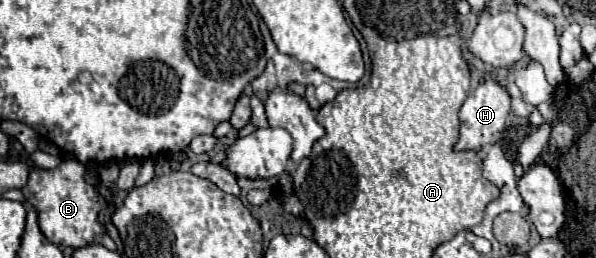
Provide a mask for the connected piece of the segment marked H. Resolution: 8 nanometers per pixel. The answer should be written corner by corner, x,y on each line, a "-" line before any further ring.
486,78
474,94
466,98
466,102
460,108
460,138
454,146
454,150
482,150
492,144
496,144
502,138
502,132
506,128
506,116
510,114
510,96
508,92
498,86
492,78

